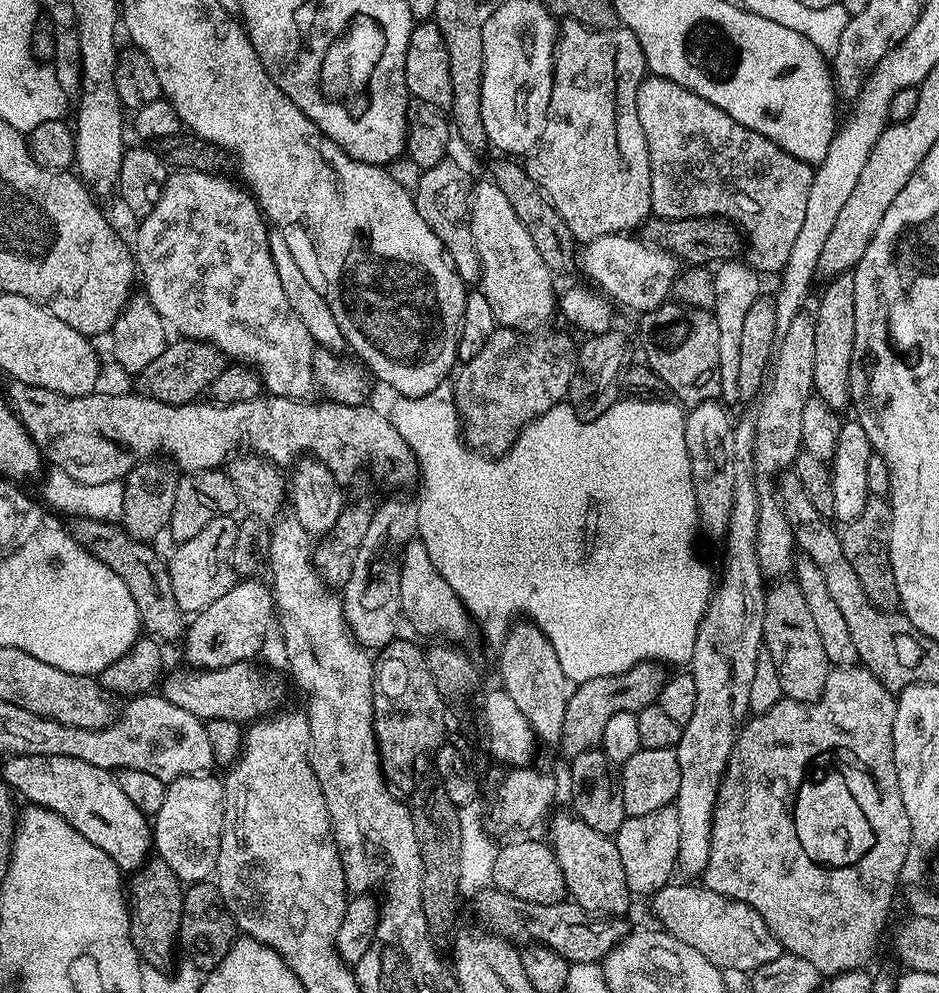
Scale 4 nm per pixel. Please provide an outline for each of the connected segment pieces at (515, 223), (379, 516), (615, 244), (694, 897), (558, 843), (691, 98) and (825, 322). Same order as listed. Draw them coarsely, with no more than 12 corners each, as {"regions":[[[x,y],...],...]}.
{"regions":[[[491,178],[468,221],[497,325],[540,330],[554,274]],[[404,494],[370,518],[342,585],[356,643],[379,650],[402,628],[400,561],[417,535]],[[628,234],[578,260],[609,301],[643,314],[671,297],[678,261]],[[696,882],[651,897],[663,931],[751,974],[782,955],[746,902]],[[568,810],[550,844],[571,903],[627,917],[615,839]],[[678,82],[638,122],[661,220],[723,216],[778,274],[813,165]],[[854,278],[827,281],[815,305],[815,395],[851,403]]]}

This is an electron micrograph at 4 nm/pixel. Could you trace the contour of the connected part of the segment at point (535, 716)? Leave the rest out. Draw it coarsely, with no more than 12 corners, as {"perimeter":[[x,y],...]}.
{"perimeter":[[531,622],[499,645],[499,683],[541,741],[559,741],[570,681]]}

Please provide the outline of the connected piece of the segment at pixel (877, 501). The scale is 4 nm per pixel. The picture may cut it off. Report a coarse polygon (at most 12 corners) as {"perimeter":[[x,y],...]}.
{"perimeter":[[869,495],[843,525],[842,550],[866,598],[900,607],[890,566],[892,506]]}

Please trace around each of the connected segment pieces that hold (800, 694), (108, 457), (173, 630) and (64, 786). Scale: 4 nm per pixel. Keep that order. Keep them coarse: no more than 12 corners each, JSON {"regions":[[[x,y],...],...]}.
{"regions":[[[795,579],[764,593],[763,651],[812,704],[830,665]],[[9,383],[41,457],[86,486],[169,456],[244,447],[416,484],[410,446],[364,404],[167,404]],[[76,518],[73,538],[126,582],[141,625],[179,641],[186,614],[165,561],[111,520]],[[9,756],[3,783],[121,873],[150,859],[149,817],[109,769]]]}

